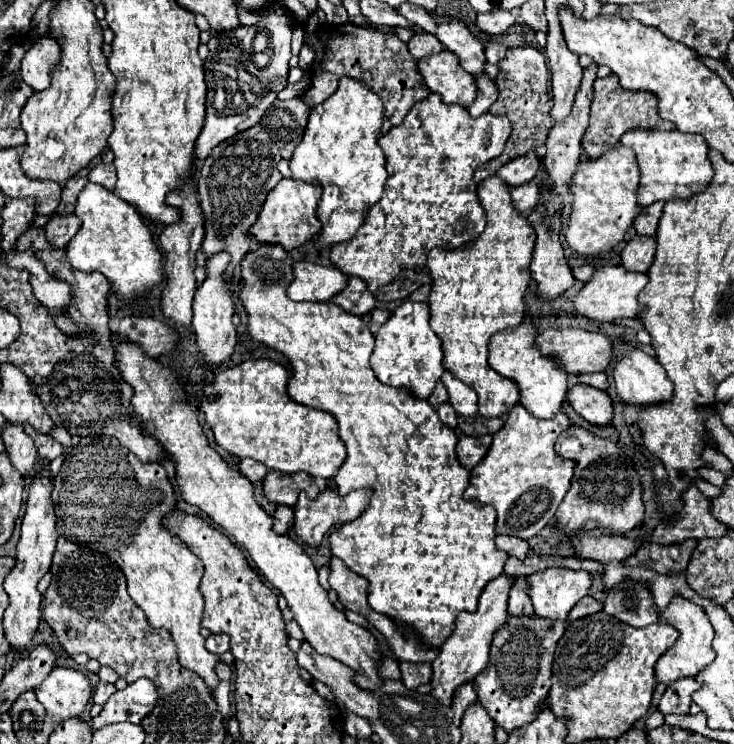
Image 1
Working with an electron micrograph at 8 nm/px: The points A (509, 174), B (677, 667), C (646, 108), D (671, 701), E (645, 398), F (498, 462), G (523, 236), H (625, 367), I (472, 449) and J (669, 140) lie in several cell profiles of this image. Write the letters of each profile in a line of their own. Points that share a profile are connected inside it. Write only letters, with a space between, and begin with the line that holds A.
A
B
C
D
E H
F
G
I
J

